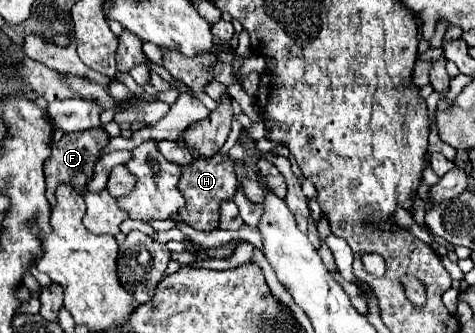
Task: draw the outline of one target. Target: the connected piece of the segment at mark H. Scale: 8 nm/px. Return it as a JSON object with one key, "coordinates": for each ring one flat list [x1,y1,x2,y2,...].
{"coordinates":[[216,153,210,159,194,157,194,161,186,167,180,167,180,181,178,189,186,199,184,211,180,211,180,217,198,231,214,231,220,225,220,205,224,201,230,201,236,193,236,173,234,173,234,161,228,155]]}

